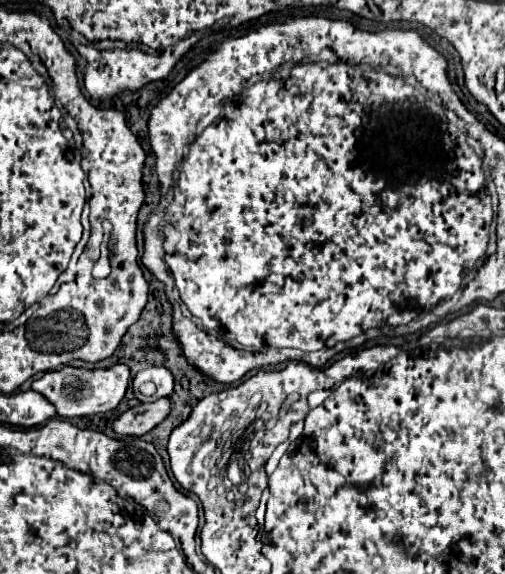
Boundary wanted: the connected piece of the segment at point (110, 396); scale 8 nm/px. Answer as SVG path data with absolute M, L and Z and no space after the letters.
M116 363L108 369L84 369L66 365L58 371L48 371L32 381L32 389L48 397L50 403L58 409L58 415L62 417L84 417L110 411L122 401L128 385L130 385L130 369L124 363Z

